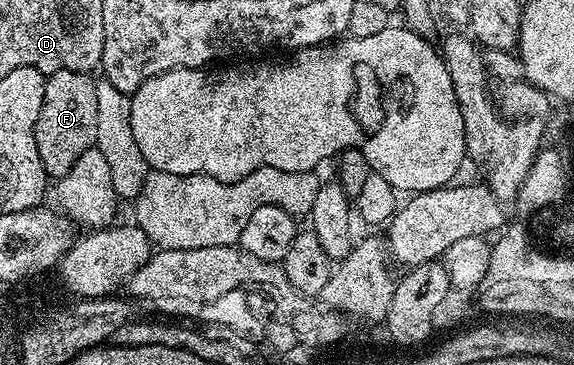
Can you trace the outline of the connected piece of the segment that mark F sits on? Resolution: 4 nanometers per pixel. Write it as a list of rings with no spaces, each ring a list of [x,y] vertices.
[[[60,69],[54,73],[48,74],[45,78],[45,90],[43,91],[43,107],[39,107],[39,119],[35,123],[35,143],[39,147],[39,159],[43,159],[43,167],[46,174],[50,178],[60,179],[67,175],[69,171],[75,166],[75,161],[79,159],[81,155],[89,148],[96,146],[97,143],[97,120],[99,119],[99,111],[95,104],[95,87],[97,81],[92,78],[89,73],[80,73],[79,71],[67,71],[66,69]]]

